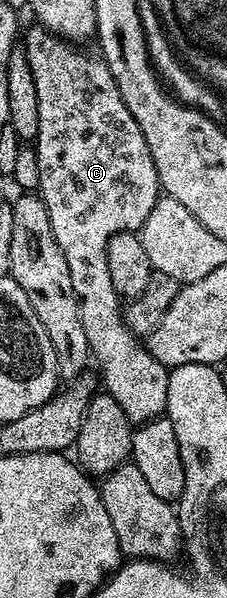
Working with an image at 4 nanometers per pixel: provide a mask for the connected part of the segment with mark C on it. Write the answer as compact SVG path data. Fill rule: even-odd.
M41 26L25 29L24 51L28 66L32 66L32 78L36 81L36 98L40 101L40 122L36 149L39 160L40 199L48 210L52 222L52 234L68 262L68 274L72 274L72 290L80 306L80 318L84 322L84 334L88 334L88 346L93 359L102 367L102 380L106 383L105 395L116 398L131 425L146 424L159 419L165 413L168 402L168 380L171 369L165 368L146 349L145 343L128 327L124 319L124 304L112 286L112 274L108 274L108 242L121 232L137 233L144 226L152 206L156 206L160 187L156 164L149 153L148 144L140 126L124 104L116 82L101 55L85 52L85 47L64 40L55 32Z

